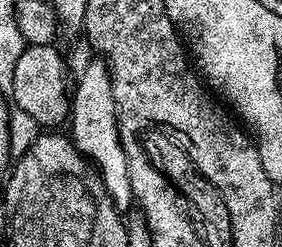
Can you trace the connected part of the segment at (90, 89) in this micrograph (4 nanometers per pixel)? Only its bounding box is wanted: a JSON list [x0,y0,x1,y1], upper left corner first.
[67,58,135,210]

